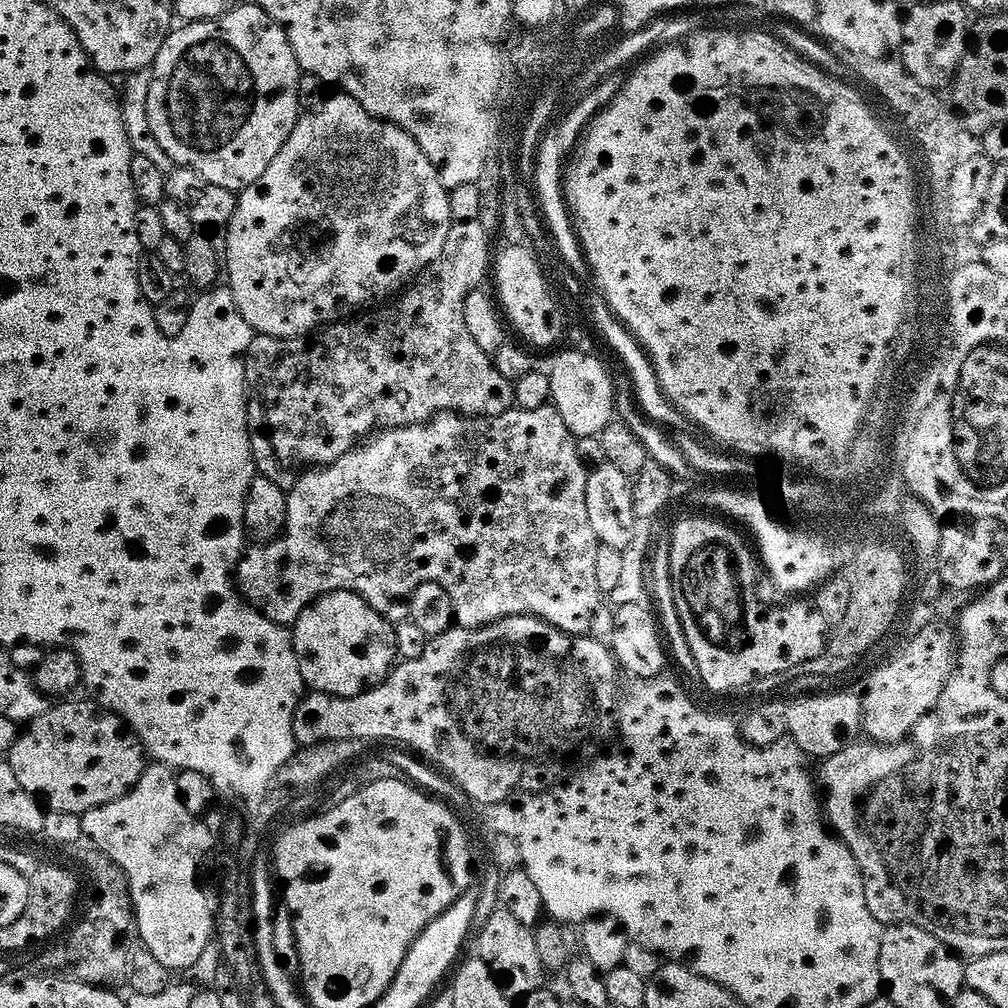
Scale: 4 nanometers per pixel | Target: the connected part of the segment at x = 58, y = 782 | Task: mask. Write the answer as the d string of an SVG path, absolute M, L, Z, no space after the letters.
M64 698L59 702L53 703L42 714L38 714L38 718L27 721L17 731L16 741L12 749L6 753L6 759L10 770L14 770L14 778L18 778L18 783L22 785L22 790L26 790L30 795L35 796L41 805L47 810L66 810L66 814L83 814L89 812L94 806L102 806L106 802L114 802L114 798L122 798L122 794L126 794L126 790L130 790L134 786L134 782L138 782L138 778L142 774L146 763L146 753L144 747L140 744L135 734L133 734L124 719L118 714L114 714L109 708L102 708L95 700L85 698L85 700L72 700L76 698Z

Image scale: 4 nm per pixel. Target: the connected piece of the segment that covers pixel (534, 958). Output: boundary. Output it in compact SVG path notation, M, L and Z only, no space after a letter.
M497 907L484 920L480 928L480 937L476 940L479 959L490 966L492 975L500 981L504 993L510 998L519 998L530 994L530 990L545 983L546 973L542 962L538 962L538 949L534 947L533 929L522 926L518 918L511 916L505 908Z

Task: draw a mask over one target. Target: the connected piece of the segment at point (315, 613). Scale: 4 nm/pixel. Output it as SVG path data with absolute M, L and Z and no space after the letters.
M350 590L324 592L311 600L290 631L301 681L314 692L356 696L385 680L398 660L393 621L382 618L374 606Z

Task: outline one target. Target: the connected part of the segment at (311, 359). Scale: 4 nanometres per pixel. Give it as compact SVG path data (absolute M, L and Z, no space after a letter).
M457 220L450 226L446 234L446 243L438 258L434 258L423 272L415 277L399 294L393 295L387 302L381 303L381 308L373 307L371 310L361 311L351 318L341 318L307 336L262 336L253 335L250 346L244 355L244 386L248 397L248 433L252 457L256 463L259 475L270 478L279 488L285 490L292 487L296 477L301 472L321 464L329 464L334 458L340 458L350 449L355 448L365 438L386 428L397 428L407 424L420 424L429 420L438 412L458 412L462 416L497 416L512 403L512 381L502 378L492 364L492 357L477 346L474 337L468 333L466 318L462 318L462 306L466 306L466 294L475 288L481 287L485 282L484 275L490 272L490 252L488 256L488 232L483 228L480 220Z

